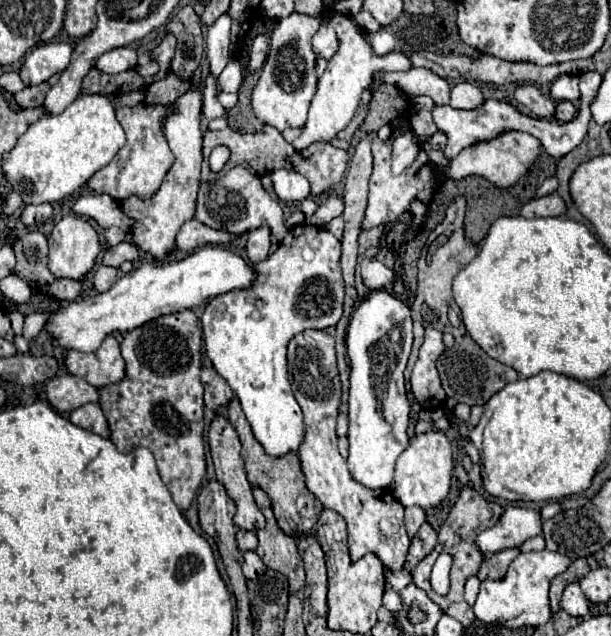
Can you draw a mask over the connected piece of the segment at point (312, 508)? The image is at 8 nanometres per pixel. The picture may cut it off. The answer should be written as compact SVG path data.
M236 398L228 404L228 420L236 428L236 432L240 436L240 442L242 442L242 458L244 458L244 464L246 464L248 482L252 486L262 488L270 496L272 510L276 514L276 520L278 520L280 530L284 534L292 536L292 538L310 536L312 534L312 528L314 528L314 524L318 520L318 514L316 514L316 498L314 498L314 494L304 484L304 474L300 470L298 456L296 454L286 454L284 458L270 458L270 456L266 456L264 448L254 438L254 434L250 430L250 424L248 424L244 412L242 412L242 406L240 406L240 402Z

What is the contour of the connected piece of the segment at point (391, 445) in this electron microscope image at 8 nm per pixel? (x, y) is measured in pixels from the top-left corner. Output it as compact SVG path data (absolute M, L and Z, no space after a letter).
M374 290L364 302L358 304L354 310L354 316L348 326L346 334L346 348L350 356L350 432L348 432L348 442L350 442L350 456L348 456L348 470L356 482L362 486L374 490L374 488L388 488L392 484L394 476L394 466L398 456L406 450L408 446L408 418L410 418L410 402L406 400L406 388L404 388L404 368L410 356L412 348L412 318L410 318L410 308L396 300L392 294L386 290Z

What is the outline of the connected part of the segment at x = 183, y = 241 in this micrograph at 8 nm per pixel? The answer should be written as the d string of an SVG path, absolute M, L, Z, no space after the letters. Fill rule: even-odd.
M192 218L190 222L186 222L186 224L182 226L182 230L180 230L178 238L176 238L176 244L178 244L178 250L194 252L196 248L202 248L202 246L228 244L232 238L234 238L234 234L208 228L208 226L204 226L202 222L198 222L198 220Z

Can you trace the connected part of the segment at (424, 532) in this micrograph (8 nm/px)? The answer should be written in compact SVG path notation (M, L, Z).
M424 522L416 534L416 538L412 540L410 544L410 550L408 550L408 558L406 558L406 564L404 564L404 570L412 572L416 568L416 564L428 556L436 546L436 532L432 530L432 526L428 522Z

